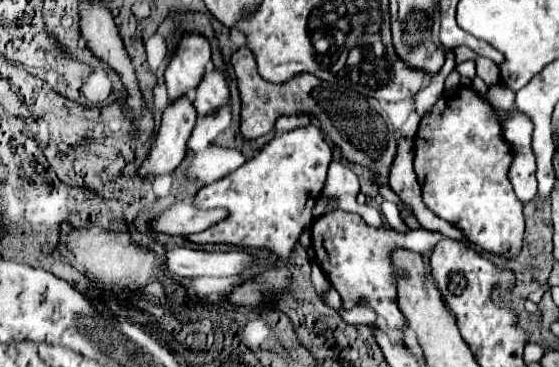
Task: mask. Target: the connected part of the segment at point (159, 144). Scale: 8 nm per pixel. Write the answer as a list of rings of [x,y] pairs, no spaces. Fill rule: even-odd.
[[[187,95],[179,97],[179,101],[169,101],[167,107],[163,109],[163,121],[161,121],[157,139],[151,145],[149,157],[141,165],[139,175],[141,177],[157,177],[157,175],[165,175],[165,173],[175,171],[181,165],[181,161],[185,159],[185,143],[195,127],[195,121],[197,121],[197,113],[195,113],[195,107]]]

